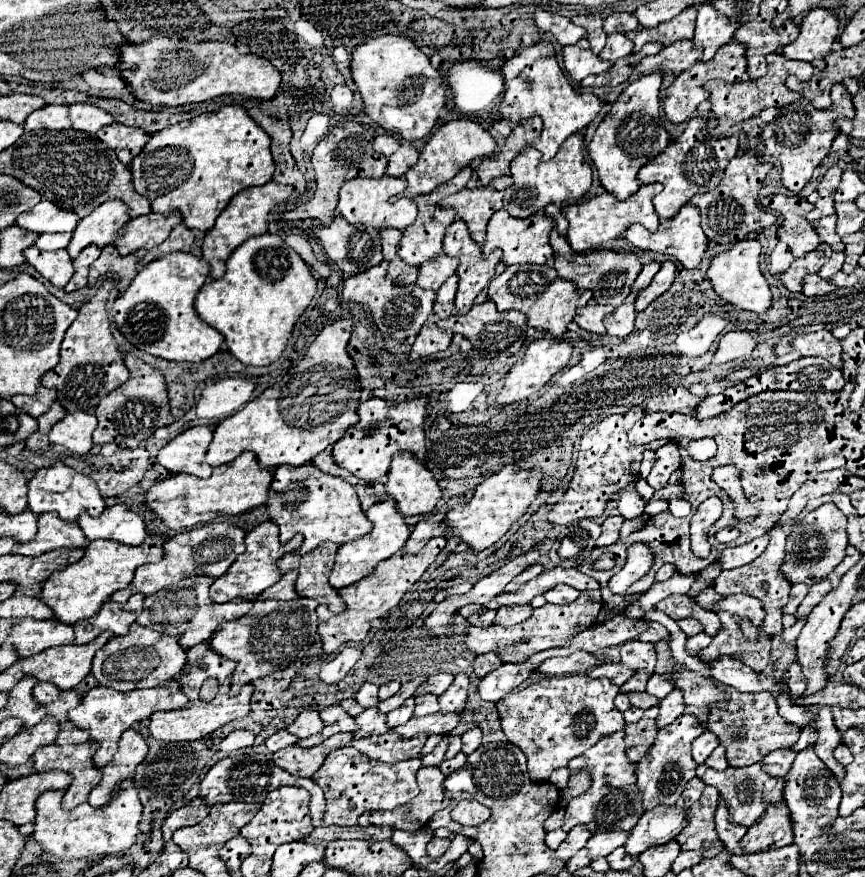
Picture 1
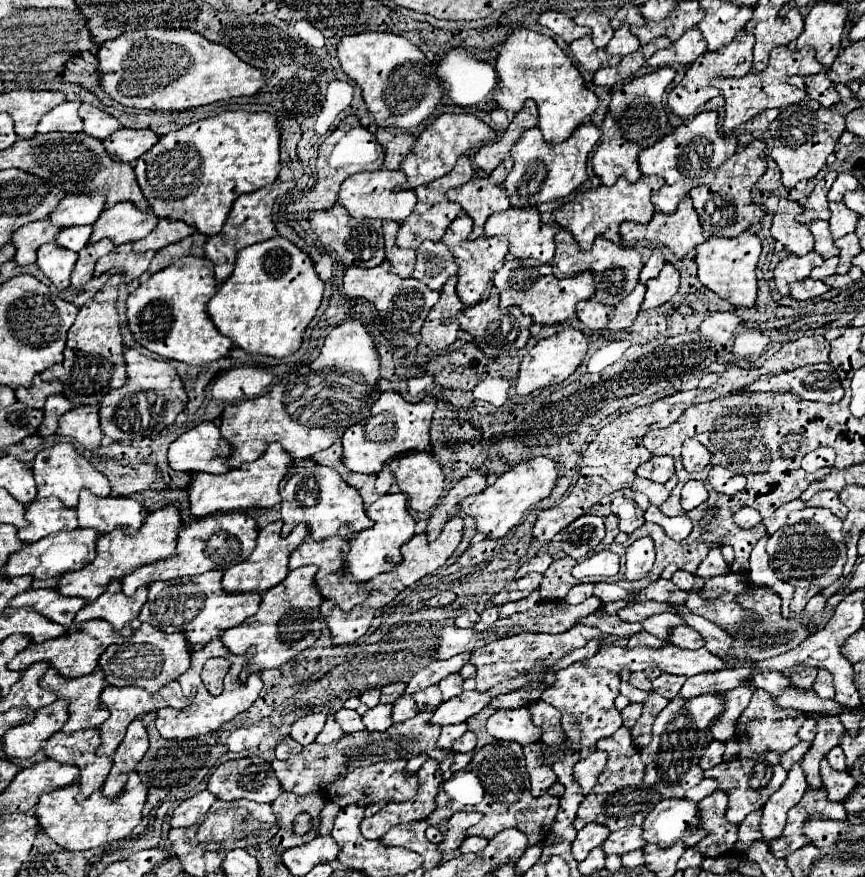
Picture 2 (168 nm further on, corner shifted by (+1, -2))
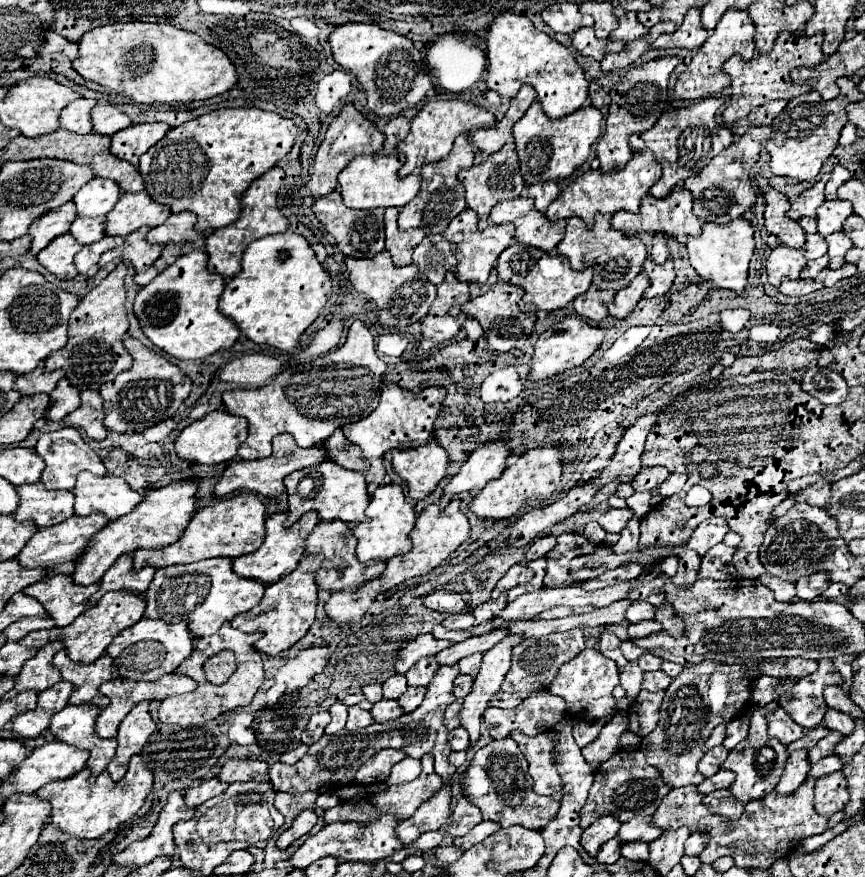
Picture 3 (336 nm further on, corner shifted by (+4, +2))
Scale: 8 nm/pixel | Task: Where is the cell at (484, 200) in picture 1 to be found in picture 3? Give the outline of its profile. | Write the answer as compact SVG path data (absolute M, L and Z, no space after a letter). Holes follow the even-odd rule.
M506 143L500 151L488 155L486 161L474 165L472 169L462 171L458 175L458 179L466 189L466 205L478 213L478 229L480 231L486 229L488 213L496 203L500 203L504 199L516 199L520 195L520 191L524 189L524 183L520 179L520 167L518 167L518 159L516 159L514 143Z

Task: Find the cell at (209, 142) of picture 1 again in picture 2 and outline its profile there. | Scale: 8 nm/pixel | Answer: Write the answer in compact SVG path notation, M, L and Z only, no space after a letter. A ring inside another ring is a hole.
M223 111L215 117L207 117L201 121L195 121L179 131L173 131L169 135L163 135L157 145L153 145L145 155L141 155L135 163L135 175L139 181L139 187L149 201L149 207L159 217L167 217L173 221L185 221L187 225L193 225L203 235L217 235L231 211L233 201L243 195L257 191L273 181L277 181L281 161L279 161L279 123L269 113L247 113L247 111ZM191 173L199 175L199 187L191 191Z

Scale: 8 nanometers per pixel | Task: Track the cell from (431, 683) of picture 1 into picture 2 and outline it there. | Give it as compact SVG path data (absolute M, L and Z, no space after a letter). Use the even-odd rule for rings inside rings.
M453 673L453 675L449 675L449 677L445 677L441 683L439 683L439 687L441 687L441 691L443 691L443 701L447 701L447 699L453 699L455 695L461 695L463 693L463 679L461 679L461 675L459 673Z

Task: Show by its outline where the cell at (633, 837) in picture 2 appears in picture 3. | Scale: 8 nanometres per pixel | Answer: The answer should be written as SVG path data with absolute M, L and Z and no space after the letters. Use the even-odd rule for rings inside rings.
M634 817L626 823L622 823L622 827L618 831L618 837L622 843L630 843L630 841L650 843L660 835L662 835L662 831L650 825L650 817Z

